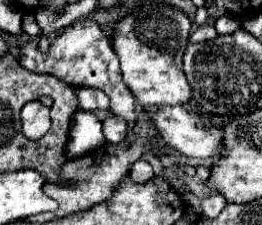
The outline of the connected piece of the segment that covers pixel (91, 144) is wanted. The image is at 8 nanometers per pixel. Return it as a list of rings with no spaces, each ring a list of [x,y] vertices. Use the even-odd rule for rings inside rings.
[[[76,110],[72,116],[72,134],[68,138],[68,158],[80,158],[104,146],[102,122],[94,112]]]

